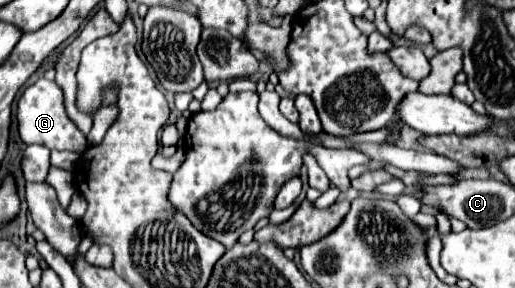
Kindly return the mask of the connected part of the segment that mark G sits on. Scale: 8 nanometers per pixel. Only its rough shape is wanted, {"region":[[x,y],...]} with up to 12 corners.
{"region":[[39,78],[19,98],[19,136],[49,150],[87,148],[61,88]]}

